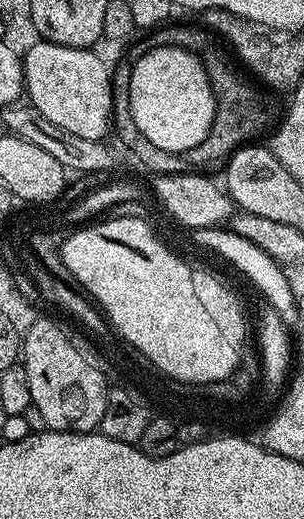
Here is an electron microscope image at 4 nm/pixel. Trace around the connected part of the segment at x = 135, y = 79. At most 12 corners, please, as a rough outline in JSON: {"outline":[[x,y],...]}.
{"outline":[[175,46],[136,57],[127,77],[143,138],[186,152],[217,99],[202,57]]}

